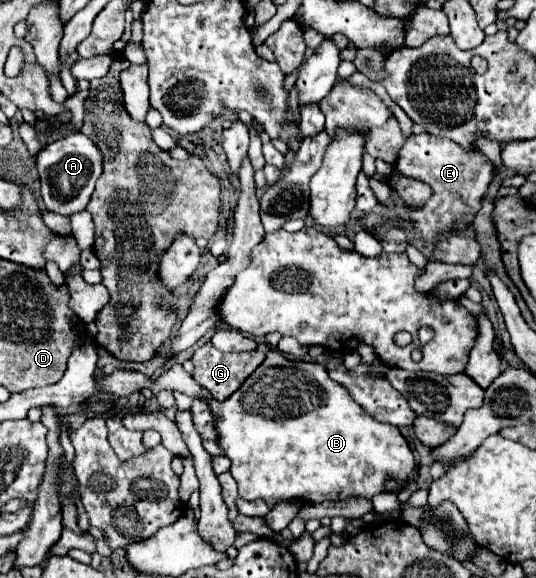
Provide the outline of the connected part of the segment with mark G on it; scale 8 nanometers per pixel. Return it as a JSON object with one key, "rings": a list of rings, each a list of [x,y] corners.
{"rings":[[[205,343],[191,357],[195,365],[193,379],[213,399],[225,401],[263,363],[263,359],[265,359],[265,353],[261,351],[221,353],[213,349],[211,343]]]}

